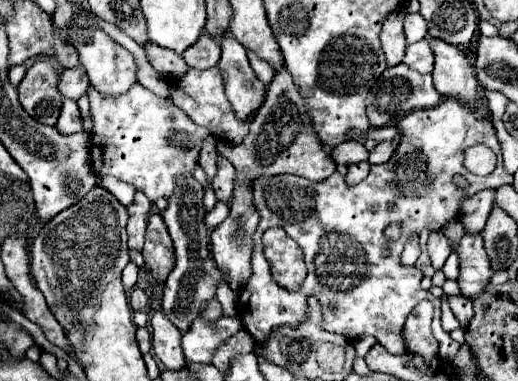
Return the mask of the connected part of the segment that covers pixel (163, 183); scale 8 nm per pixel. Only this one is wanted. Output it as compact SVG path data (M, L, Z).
M135 84L119 98L103 98L93 88L87 94L93 114L91 162L97 176L119 176L119 180L133 184L151 202L157 202L171 196L179 176L193 174L199 164L201 144L211 132L195 124L171 100L145 90L141 84Z

